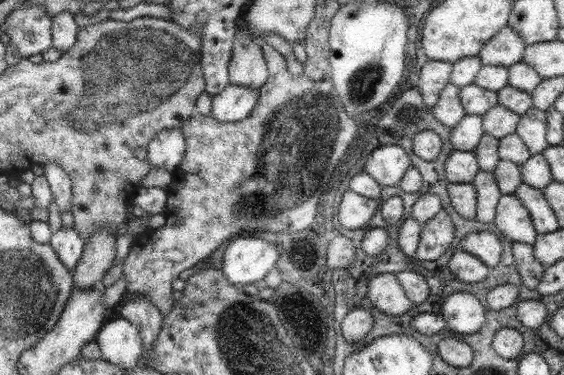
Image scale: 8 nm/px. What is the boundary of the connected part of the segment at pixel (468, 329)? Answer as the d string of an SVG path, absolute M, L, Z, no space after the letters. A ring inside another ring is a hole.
M453 293L441 304L439 314L445 320L446 327L458 337L479 330L484 325L485 318L487 318L486 311L487 308L477 296L469 293Z

